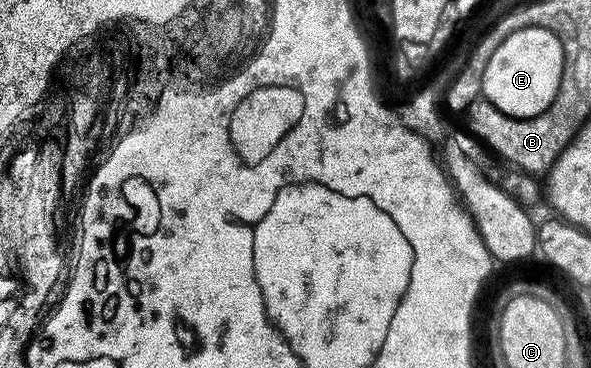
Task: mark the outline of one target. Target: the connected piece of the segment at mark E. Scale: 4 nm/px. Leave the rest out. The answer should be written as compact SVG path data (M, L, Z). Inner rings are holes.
M542 26L523 28L507 36L495 48L483 72L481 93L495 108L514 116L541 114L555 100L559 80L563 72L563 48L561 42Z

